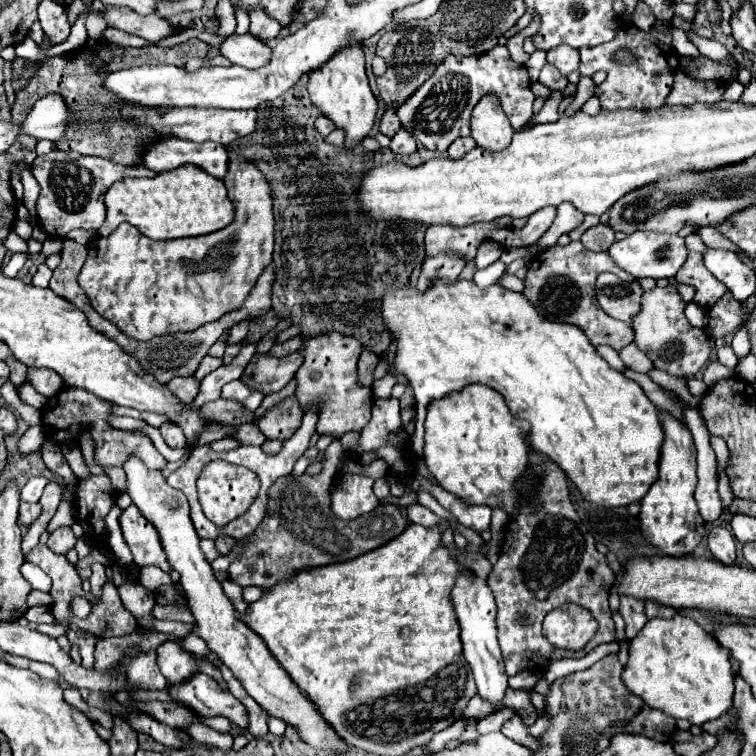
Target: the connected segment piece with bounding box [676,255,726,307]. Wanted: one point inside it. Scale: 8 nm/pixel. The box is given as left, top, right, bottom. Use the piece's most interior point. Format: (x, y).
(708, 289)

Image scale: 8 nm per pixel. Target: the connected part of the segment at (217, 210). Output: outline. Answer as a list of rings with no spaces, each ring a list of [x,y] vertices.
[[[184,165],[176,171],[162,171],[156,177],[120,179],[104,195],[106,221],[98,235],[110,235],[120,223],[130,223],[150,239],[196,237],[218,231],[234,219],[234,207],[228,199],[222,179],[210,177],[204,169]]]

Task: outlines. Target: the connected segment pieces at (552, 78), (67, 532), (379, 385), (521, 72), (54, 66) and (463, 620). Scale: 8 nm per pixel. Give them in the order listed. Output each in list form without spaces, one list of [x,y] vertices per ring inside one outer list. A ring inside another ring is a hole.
[[[544,65],[540,71],[540,83],[546,85],[548,89],[556,89],[556,91],[564,91],[568,85],[568,79],[564,75],[560,75],[560,71],[556,71],[556,67],[552,65]]]
[[[60,527],[50,533],[50,539],[46,545],[56,553],[66,553],[68,549],[72,549],[76,545],[76,537],[70,527]]]
[[[388,373],[388,375],[384,375],[382,379],[376,379],[376,381],[374,381],[372,391],[374,391],[376,397],[388,399],[388,397],[390,397],[390,391],[392,391],[392,387],[394,387],[394,383],[396,383],[396,375]]]
[[[496,45],[492,51],[476,57],[448,55],[448,59],[440,63],[434,75],[424,85],[420,85],[420,89],[412,93],[396,113],[402,127],[406,127],[424,147],[446,151],[456,137],[470,135],[470,113],[478,99],[486,93],[500,97],[504,113],[516,131],[532,117],[534,95],[530,91],[528,71],[524,65],[514,63],[508,49],[502,45]]]
[[[192,39],[192,41],[180,43],[180,45],[170,47],[170,49],[162,49],[156,45],[142,47],[142,49],[104,45],[104,43],[98,43],[94,47],[84,45],[78,51],[68,53],[66,57],[64,55],[50,57],[50,59],[44,59],[40,65],[36,65],[36,71],[30,77],[30,81],[22,89],[16,91],[12,119],[14,119],[14,123],[20,123],[38,97],[44,97],[48,93],[60,93],[60,95],[64,95],[64,99],[68,103],[72,103],[70,123],[66,127],[64,141],[62,139],[56,141],[56,147],[60,151],[68,151],[68,153],[76,151],[82,155],[104,157],[104,159],[110,159],[110,161],[120,163],[120,165],[136,165],[136,163],[140,163],[140,151],[142,151],[140,143],[148,143],[148,141],[156,139],[158,133],[144,131],[144,129],[140,131],[140,127],[134,127],[128,121],[124,121],[116,109],[116,103],[114,103],[114,101],[118,101],[118,97],[102,87],[102,77],[98,77],[98,73],[102,69],[118,71],[124,67],[144,65],[144,63],[148,63],[148,65],[172,63],[172,65],[184,67],[188,57],[206,57],[208,51],[210,51],[210,45],[200,41],[200,39]]]
[[[458,577],[452,589],[452,603],[456,607],[458,623],[462,629],[460,635],[464,645],[464,657],[472,667],[478,685],[478,695],[492,705],[500,705],[506,697],[504,691],[508,689],[508,675],[504,671],[504,661],[496,639],[496,603],[492,591],[480,577]]]

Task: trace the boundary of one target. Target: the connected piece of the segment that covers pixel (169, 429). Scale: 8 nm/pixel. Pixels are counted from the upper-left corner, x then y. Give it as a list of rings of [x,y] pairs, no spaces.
[[[164,423],[160,427],[160,433],[164,437],[164,441],[170,447],[184,447],[186,439],[184,439],[184,431],[180,431],[180,427],[176,427],[176,423]]]

